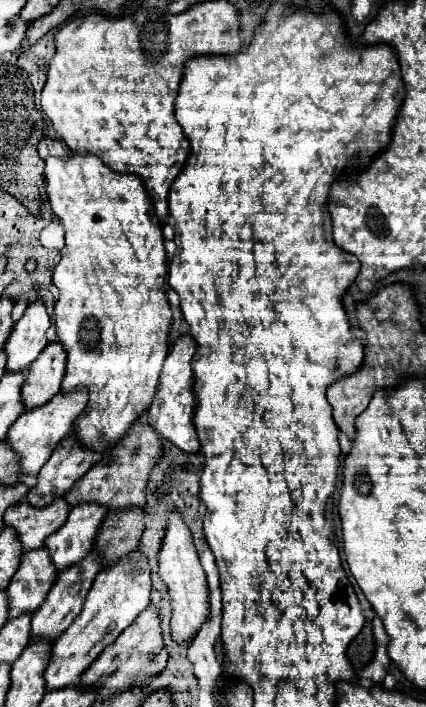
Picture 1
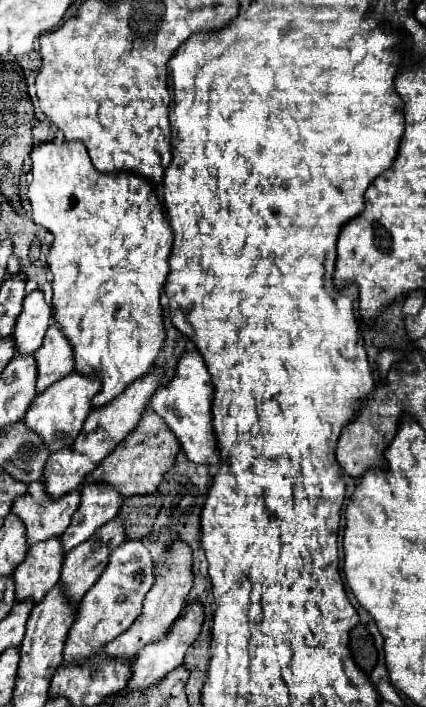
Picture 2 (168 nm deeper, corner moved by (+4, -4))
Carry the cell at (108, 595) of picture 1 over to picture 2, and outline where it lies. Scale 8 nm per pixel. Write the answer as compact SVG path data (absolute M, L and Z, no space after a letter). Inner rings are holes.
M125 541L115 553L111 553L111 561L99 581L83 595L77 611L77 619L67 635L63 659L69 661L83 661L95 649L105 647L117 635L127 631L133 621L141 615L143 599L153 585L153 561L149 549L141 541Z

